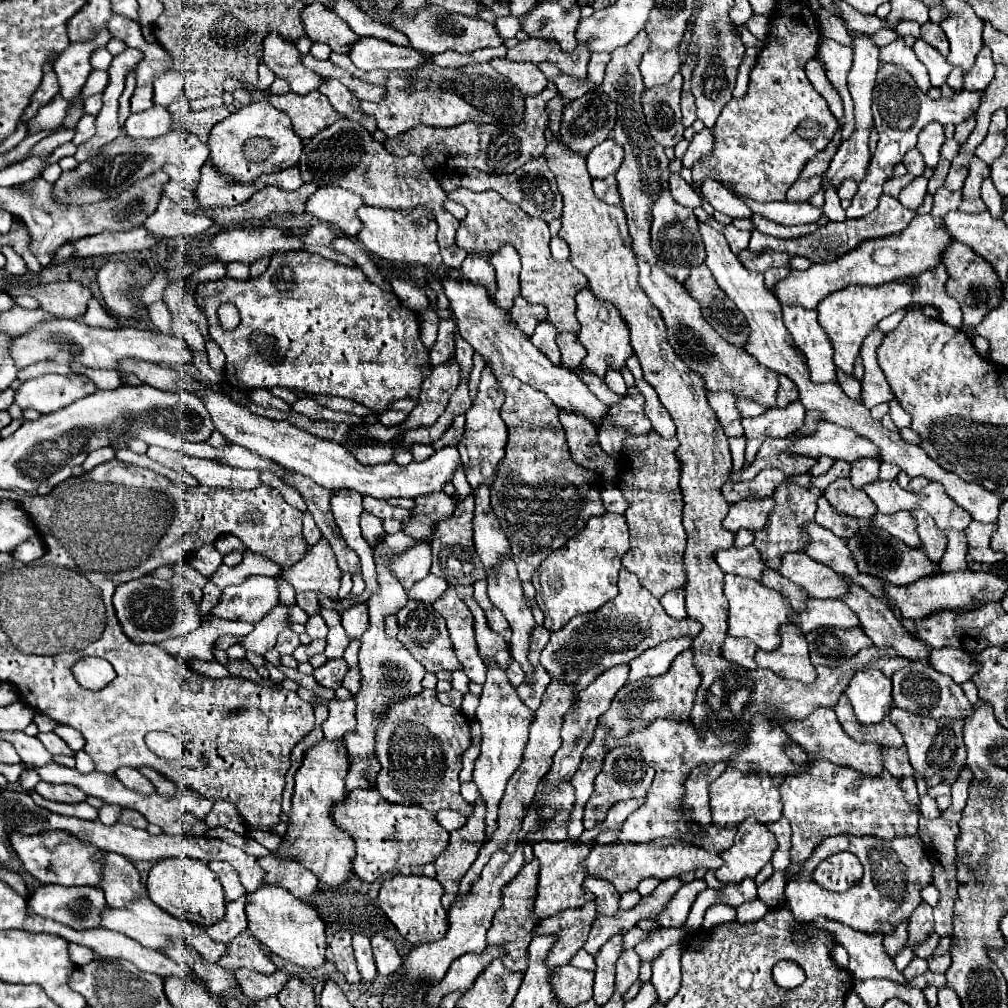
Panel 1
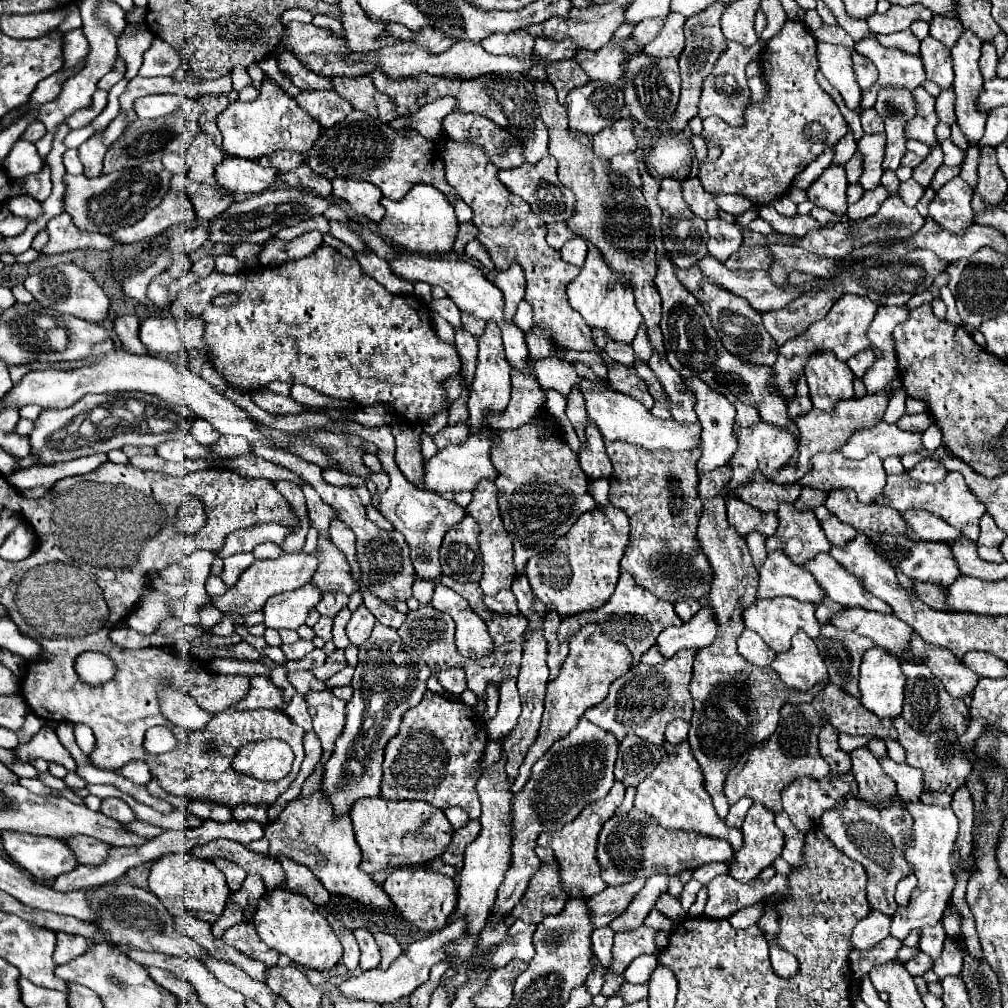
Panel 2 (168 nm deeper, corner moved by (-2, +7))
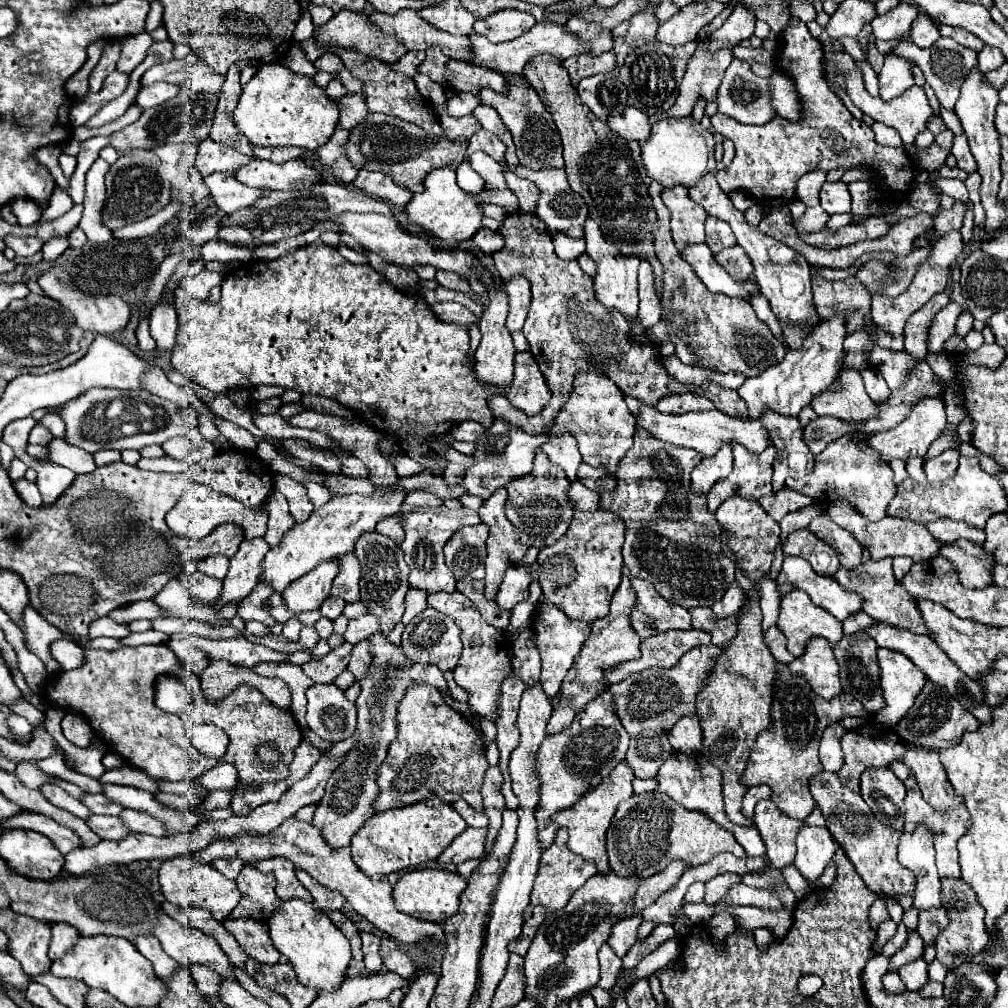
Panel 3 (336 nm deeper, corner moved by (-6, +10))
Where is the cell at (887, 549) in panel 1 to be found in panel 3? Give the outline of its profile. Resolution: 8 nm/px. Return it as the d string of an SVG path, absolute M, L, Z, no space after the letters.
M957 539L953 543L943 543L939 547L937 557L943 557L949 563L953 563L963 587L977 589L977 587L991 585L989 567L993 565L993 557L985 555L979 545L969 543L967 539Z

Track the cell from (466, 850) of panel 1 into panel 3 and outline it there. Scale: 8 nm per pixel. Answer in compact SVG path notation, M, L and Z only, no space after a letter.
M467 827L459 837L453 839L453 843L439 855L439 863L461 863L467 859L481 859L487 839L487 827L485 829L473 829Z

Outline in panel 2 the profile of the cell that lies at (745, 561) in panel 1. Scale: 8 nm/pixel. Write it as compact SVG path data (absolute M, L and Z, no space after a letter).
M783 550L769 552L759 574L759 598L791 596L801 602L821 604L825 592L803 566L789 560Z

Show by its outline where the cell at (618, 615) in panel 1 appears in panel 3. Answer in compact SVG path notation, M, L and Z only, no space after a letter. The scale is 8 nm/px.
M631 577L637 603L631 609L631 627L641 639L669 629L691 629L691 615L677 603L665 601L651 583Z

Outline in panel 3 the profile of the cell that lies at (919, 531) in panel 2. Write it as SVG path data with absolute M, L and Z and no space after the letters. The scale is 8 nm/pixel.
M947 517L929 521L929 523L925 523L925 527L941 543L951 543L951 539L961 539L961 537L969 539L971 543L977 543L977 545L981 545L985 541L985 533L981 529L969 527L967 523L959 523L959 521L947 519Z

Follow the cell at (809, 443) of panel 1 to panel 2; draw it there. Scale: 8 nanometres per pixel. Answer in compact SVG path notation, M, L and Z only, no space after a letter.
M879 422L871 430L855 432L849 442L841 446L841 452L847 458L865 458L871 452L877 452L883 460L887 456L903 456L909 452L929 454L921 444L921 432L901 430L897 424L887 422Z

